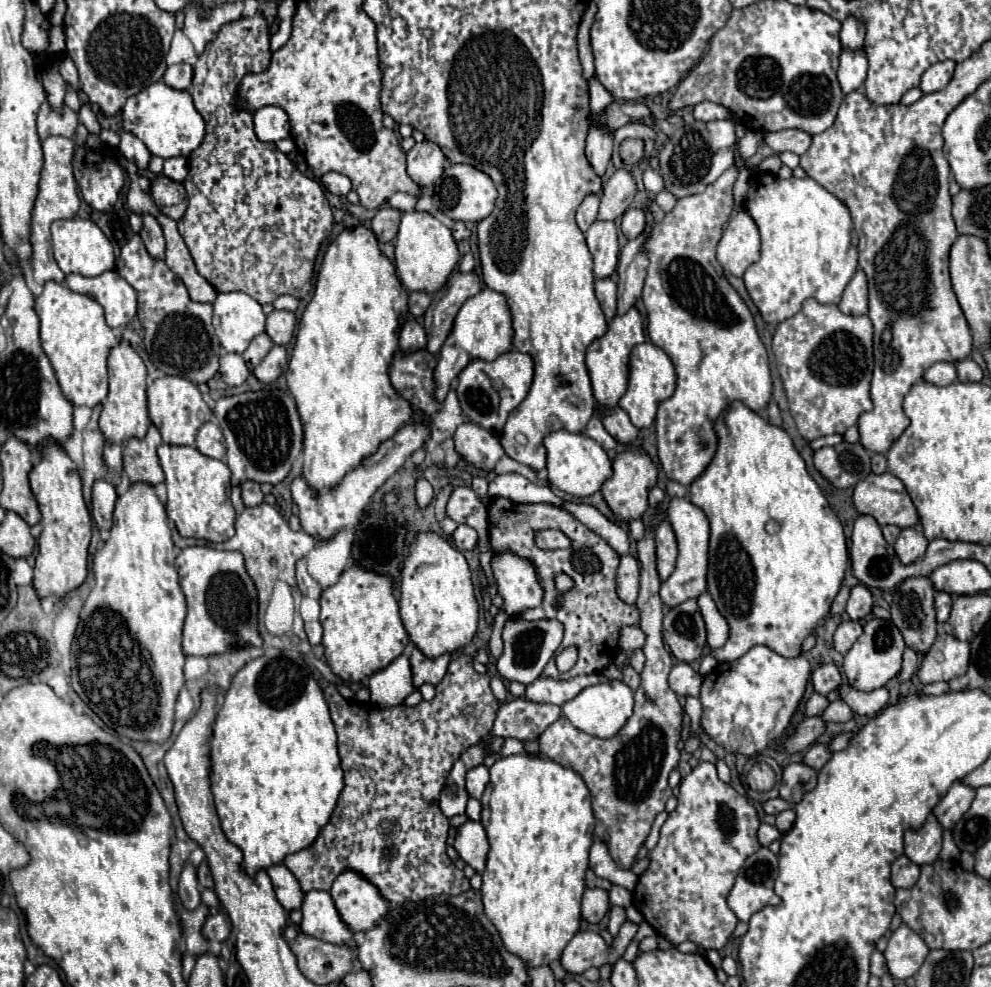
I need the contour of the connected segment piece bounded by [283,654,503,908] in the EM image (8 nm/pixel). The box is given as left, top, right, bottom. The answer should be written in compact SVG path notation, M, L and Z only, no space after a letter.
M461 654L451 660L445 678L435 686L435 698L431 702L423 700L413 708L375 708L369 704L359 704L345 700L337 692L335 684L329 684L325 690L325 700L339 736L339 756L345 772L345 786L339 794L331 820L321 828L311 848L289 854L283 860L283 864L299 880L303 892L329 890L333 880L345 870L357 870L357 874L369 878L369 882L373 882L373 886L385 894L391 908L405 902L421 902L437 894L457 896L471 888L465 874L449 860L445 852L449 820L439 808L439 792L463 750L485 742L487 754L499 754L503 746L503 738L491 736L499 702L493 696L489 682L491 676L487 672L475 672L473 658Z

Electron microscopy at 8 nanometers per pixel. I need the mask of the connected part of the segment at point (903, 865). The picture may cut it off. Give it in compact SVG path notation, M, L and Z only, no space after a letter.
M905 854L899 856L891 866L891 884L895 888L911 888L919 878L919 866Z

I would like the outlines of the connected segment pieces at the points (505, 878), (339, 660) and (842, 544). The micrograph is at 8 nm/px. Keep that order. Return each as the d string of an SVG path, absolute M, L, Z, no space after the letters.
M527 752L499 758L489 768L489 774L491 774L489 786L485 786L485 792L479 800L481 802L481 824L487 832L487 840L489 840L489 846L491 846L489 856L487 856L487 868L483 872L483 888L481 888L485 914L493 922L493 926L499 930L499 934L503 938L503 944L511 954L517 954L519 958L523 958L523 962L527 966L551 964L553 960L557 960L561 956L563 948L577 934L579 922L581 922L581 896L583 896L583 890L585 890L585 872L587 872L587 866L589 866L589 848L593 844L593 828L595 828L595 816L593 816L593 808L591 808L591 794L589 794L583 778L575 770L557 764L555 760L551 760L547 756L531 756Z
M361 566L347 568L339 582L321 594L321 626L325 660L331 670L347 682L361 682L365 676L383 670L409 644L409 634L399 618L393 578L369 572Z
M733 402L717 420L715 424L715 430L717 430L717 436L719 436L719 448L717 448L717 454L713 458L713 462L707 466L707 470L691 484L691 502L695 506L699 506L705 516L709 518L711 522L711 544L709 544L709 572L707 572L707 590L711 594L711 598L715 600L721 616L727 620L729 624L729 638L727 642L717 648L717 650L711 650L711 656L717 660L717 662L731 662L731 660L737 660L741 658L747 650L751 650L753 646L757 644L763 644L763 646L769 646L771 650L775 650L777 654L781 656L799 656L801 654L801 642L819 626L819 622L829 614L831 610L831 602L835 600L839 588L841 588L841 582L843 582L843 576L845 576L845 568L847 568L847 560L849 560L849 554L847 554L847 540L845 540L845 534L843 534L843 526L839 522L839 518L835 516L835 512L829 508L821 488L817 486L817 482L813 482L813 478L807 474L807 468L805 468L805 462L803 458L797 454L789 434L783 430L783 428L775 428L771 426L763 416L755 414L753 410L749 410L745 404L741 402Z

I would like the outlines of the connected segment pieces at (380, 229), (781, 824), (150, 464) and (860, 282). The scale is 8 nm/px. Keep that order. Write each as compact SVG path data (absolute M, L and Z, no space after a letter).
M379 208L371 220L371 230L381 242L393 242L401 222L401 212L395 208Z
M785 810L785 812L781 812L779 816L777 816L777 830L781 830L781 832L787 832L789 830L789 826L793 824L793 820L795 820L795 812L793 810Z
M153 424L143 438L129 438L123 444L123 468L129 474L131 482L147 482L155 486L165 480L157 458L159 444L161 434Z
M859 268L847 288L843 290L843 296L839 300L839 310L843 314L867 314L867 278L865 272Z

